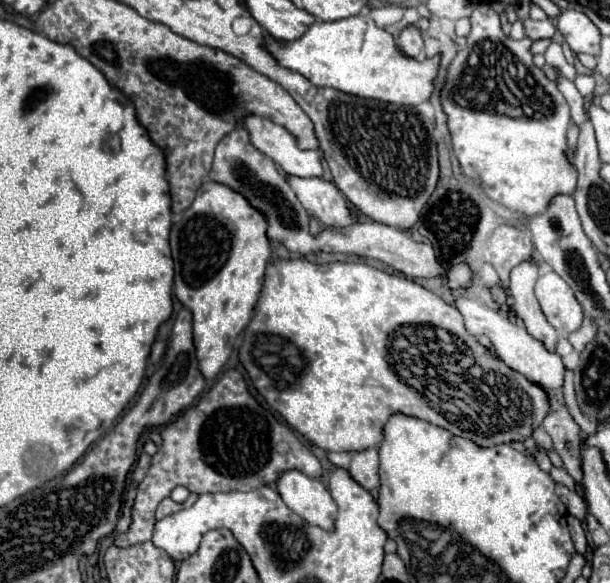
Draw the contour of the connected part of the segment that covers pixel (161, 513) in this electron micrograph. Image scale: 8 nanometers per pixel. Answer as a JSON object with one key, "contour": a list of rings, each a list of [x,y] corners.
{"contour":[[[165,498],[165,500],[159,504],[159,508],[157,508],[157,520],[165,518],[165,516],[169,516],[169,514],[173,514],[173,512],[177,512],[179,508],[183,508],[183,504],[175,504],[171,498]]]}

